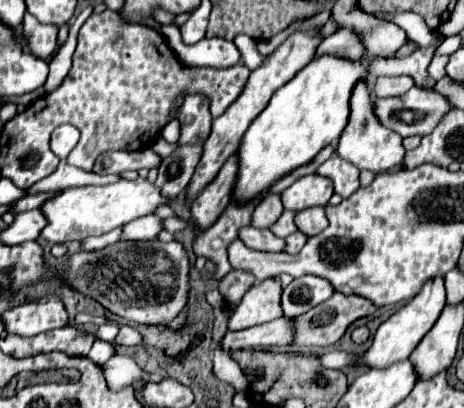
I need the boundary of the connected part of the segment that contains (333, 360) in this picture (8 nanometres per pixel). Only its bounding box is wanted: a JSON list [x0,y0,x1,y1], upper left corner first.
[321,276,445,368]

